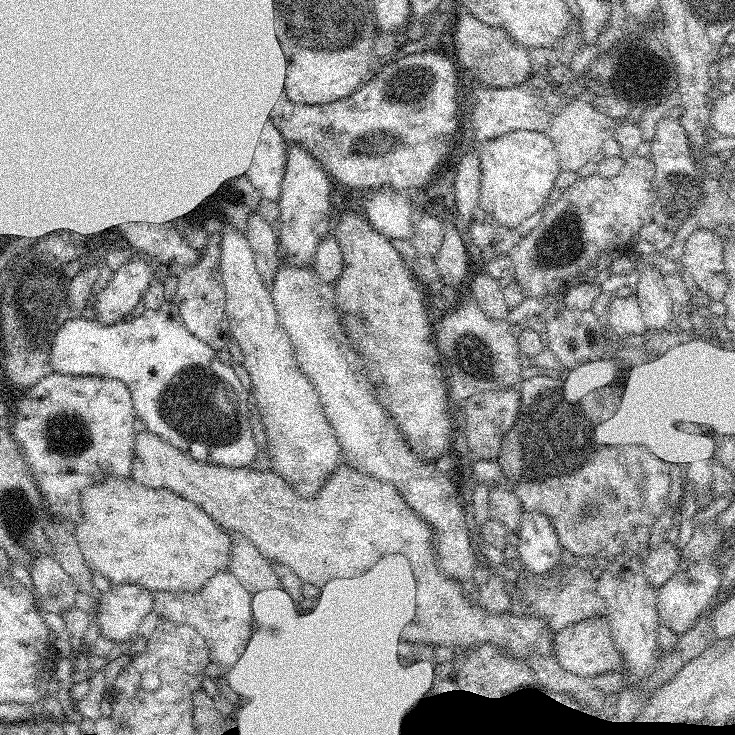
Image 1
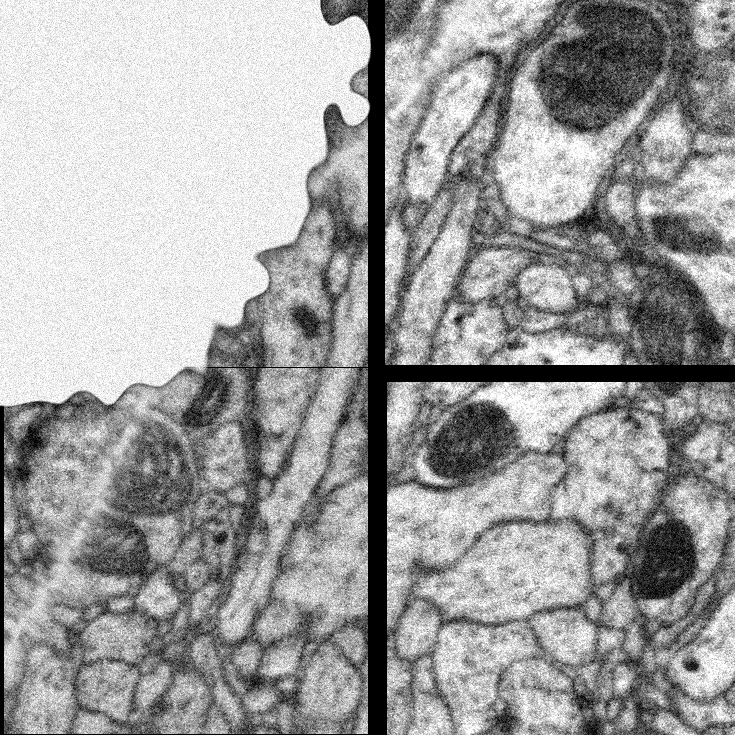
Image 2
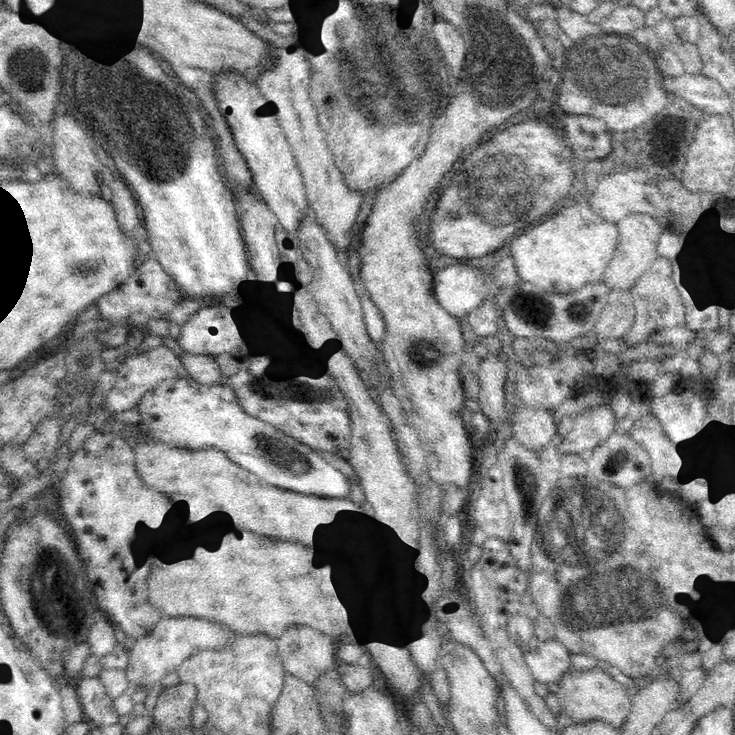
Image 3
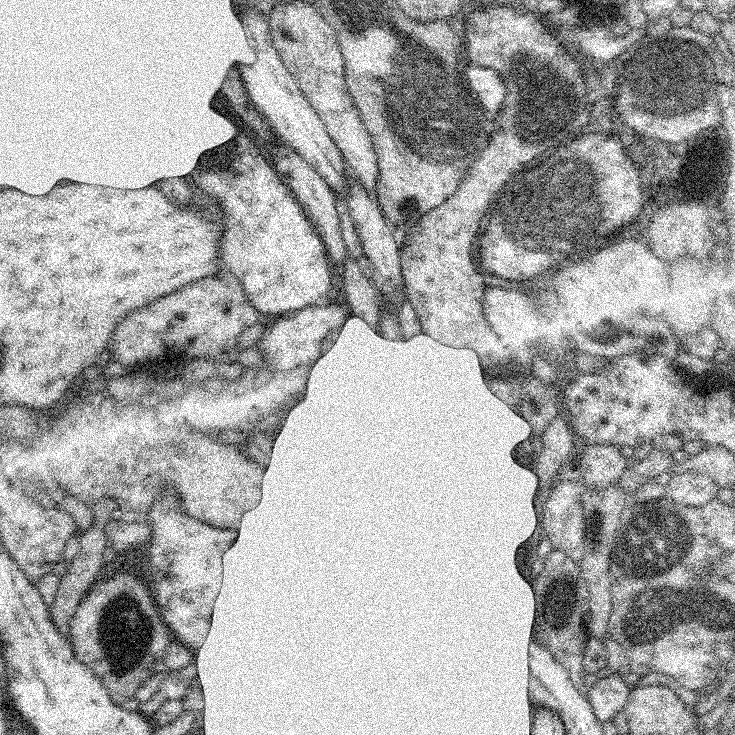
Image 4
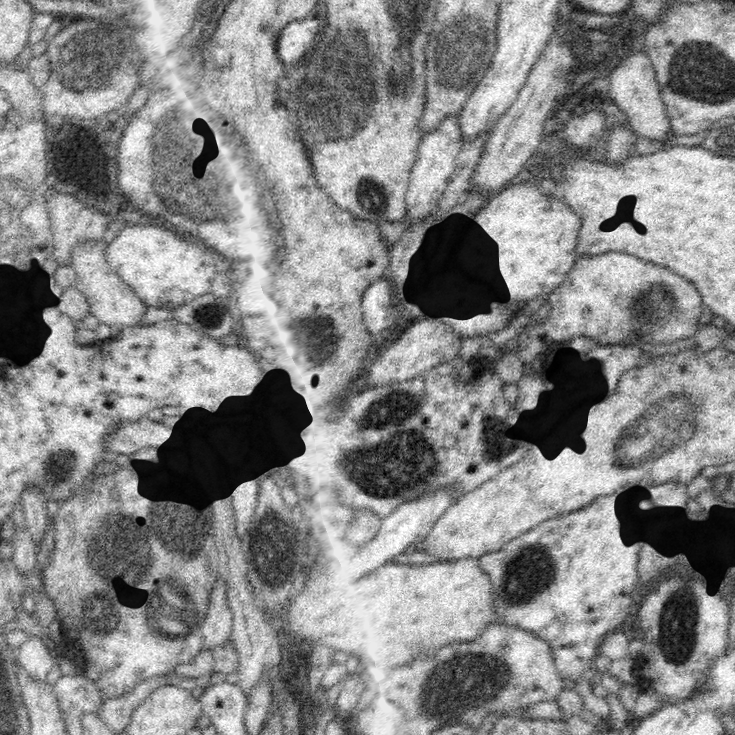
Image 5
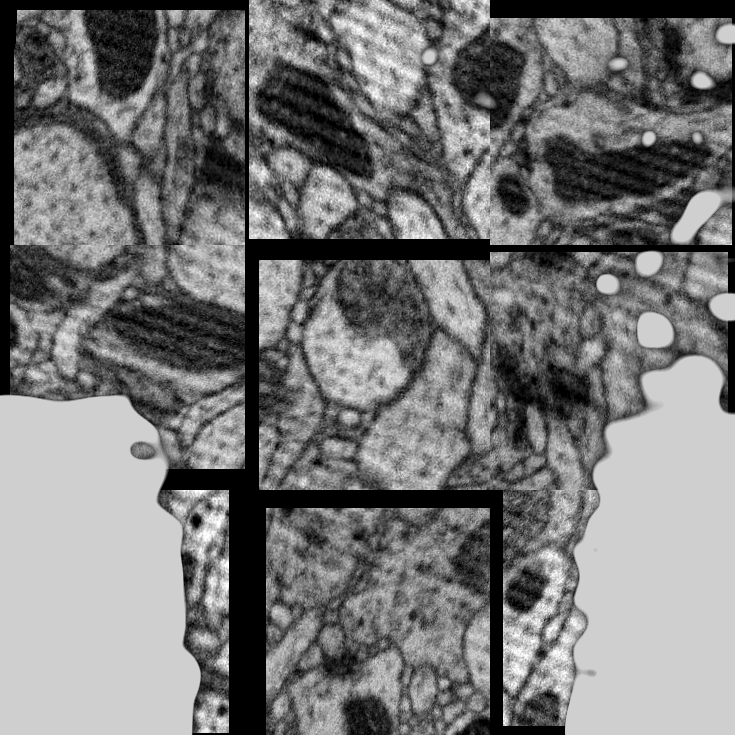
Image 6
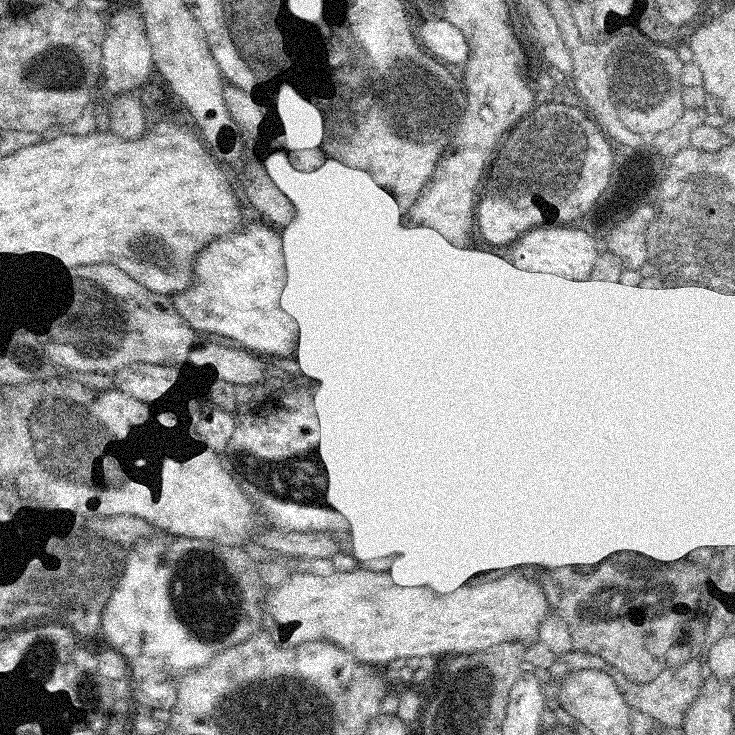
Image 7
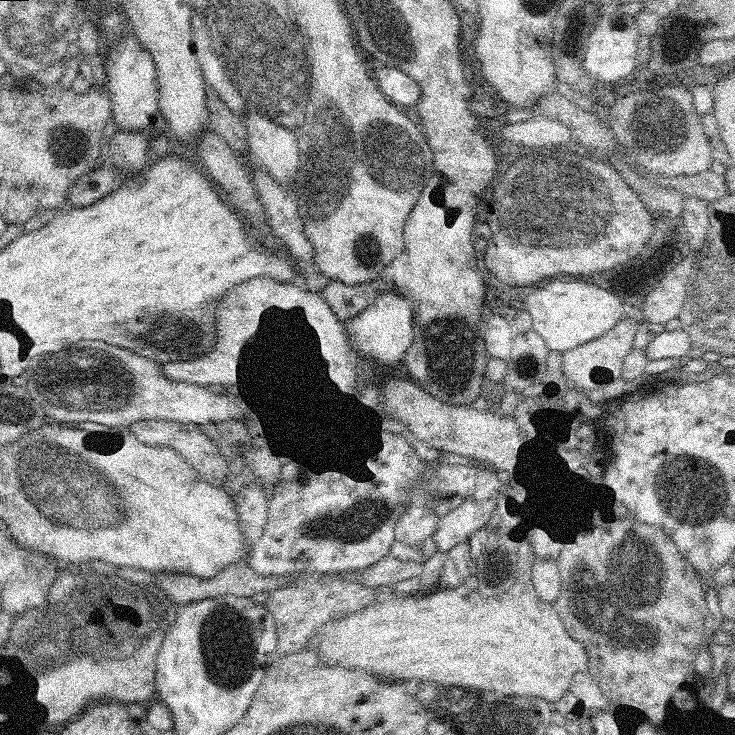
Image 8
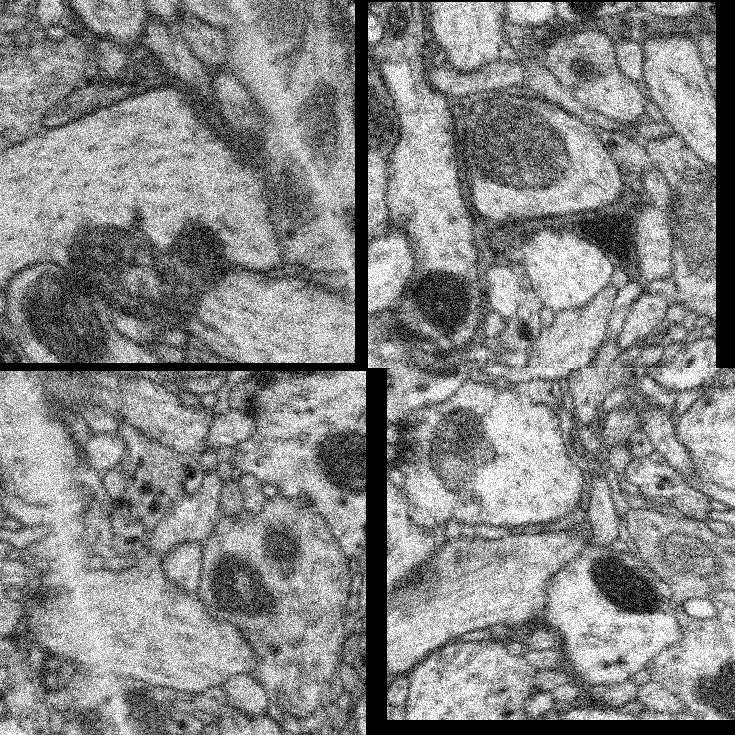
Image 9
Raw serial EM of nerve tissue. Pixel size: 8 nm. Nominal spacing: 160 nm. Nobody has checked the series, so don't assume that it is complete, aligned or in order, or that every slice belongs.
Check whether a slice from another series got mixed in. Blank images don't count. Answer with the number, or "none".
6

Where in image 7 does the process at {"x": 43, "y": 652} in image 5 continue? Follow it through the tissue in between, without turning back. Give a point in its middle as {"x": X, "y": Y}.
{"x": 725, "y": 655}

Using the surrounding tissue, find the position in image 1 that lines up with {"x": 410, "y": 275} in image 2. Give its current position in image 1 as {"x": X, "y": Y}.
{"x": 261, "y": 255}

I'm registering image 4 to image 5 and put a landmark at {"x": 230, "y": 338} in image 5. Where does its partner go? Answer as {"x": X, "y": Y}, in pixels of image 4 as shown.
{"x": 578, "y": 363}

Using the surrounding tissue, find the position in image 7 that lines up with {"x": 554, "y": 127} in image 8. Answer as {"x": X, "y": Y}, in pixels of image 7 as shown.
{"x": 562, "y": 86}

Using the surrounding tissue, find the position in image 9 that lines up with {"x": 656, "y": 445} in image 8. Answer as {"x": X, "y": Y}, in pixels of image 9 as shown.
{"x": 306, "y": 415}

